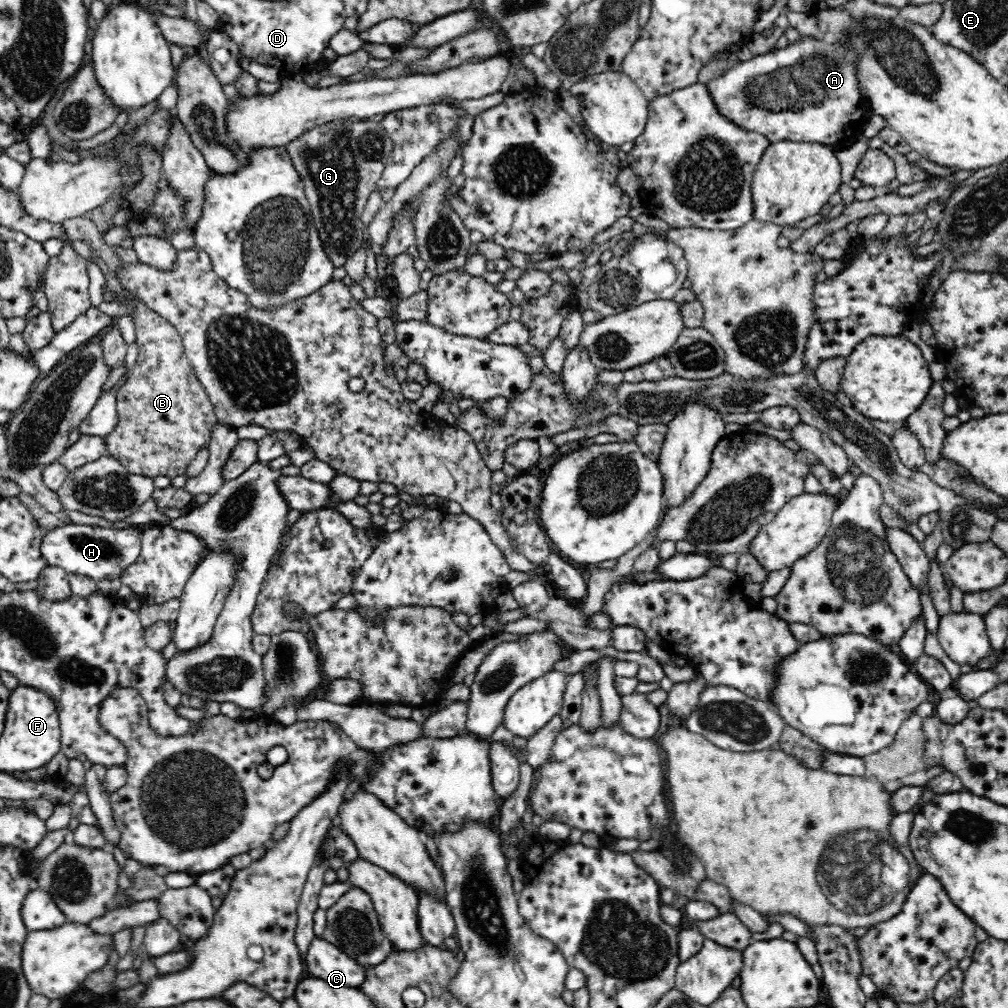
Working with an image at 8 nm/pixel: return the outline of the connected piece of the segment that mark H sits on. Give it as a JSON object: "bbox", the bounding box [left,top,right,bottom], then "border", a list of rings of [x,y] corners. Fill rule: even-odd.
{"bbox":[40,523,142,582],"border":[[[63,523],[56,528],[45,531],[42,541],[40,543],[40,554],[50,566],[58,566],[63,568],[67,573],[85,574],[94,580],[94,582],[100,582],[104,578],[116,578],[120,577],[122,570],[130,564],[136,562],[136,558],[141,552],[141,537],[142,529],[138,527],[122,528],[122,530],[116,530],[116,528],[94,528],[94,526],[84,526],[84,524]]]}

